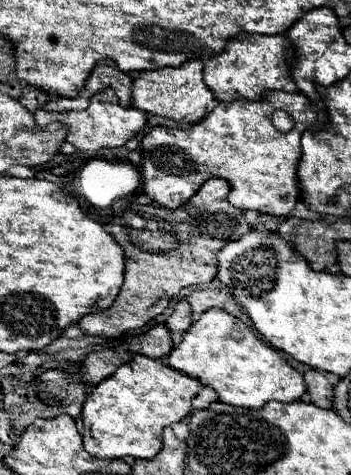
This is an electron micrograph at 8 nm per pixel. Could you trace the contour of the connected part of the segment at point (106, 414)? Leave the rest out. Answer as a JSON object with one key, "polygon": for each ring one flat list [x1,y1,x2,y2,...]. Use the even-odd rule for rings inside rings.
{"polygon":[[133,357,111,377,91,389,83,405,83,443,99,459,153,459,161,451,163,429,191,415,191,401,201,383,161,361]]}

